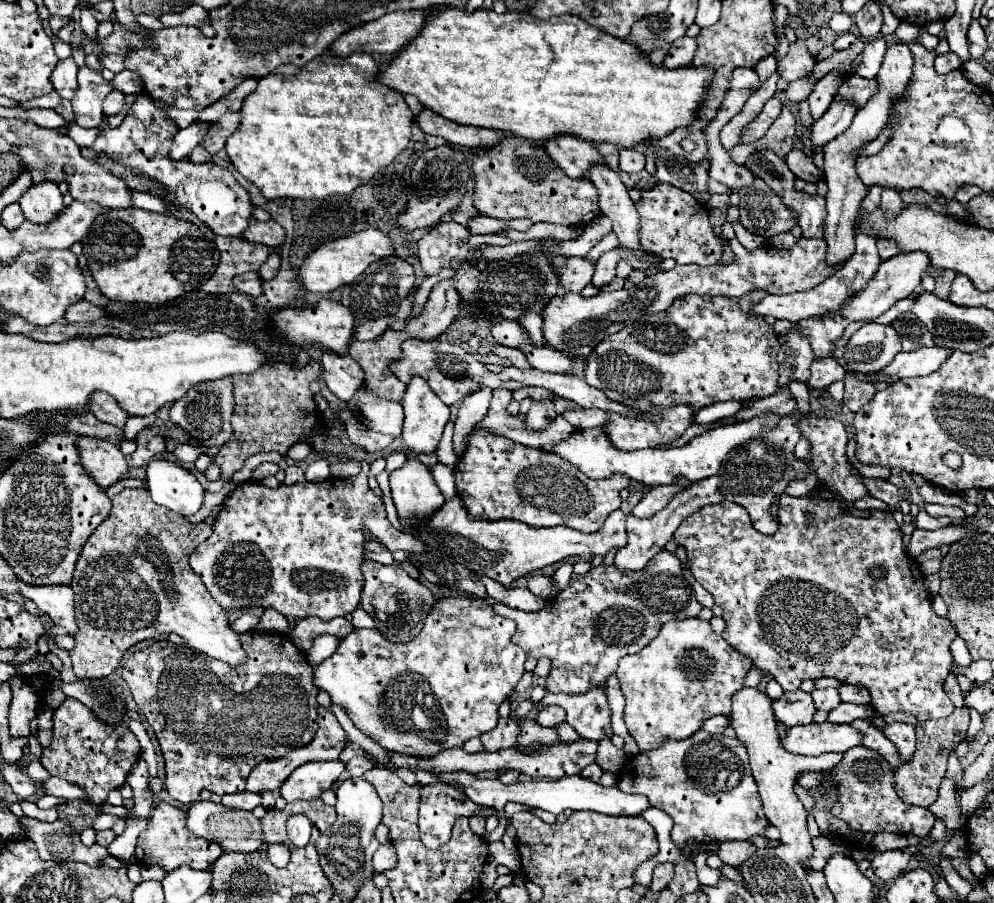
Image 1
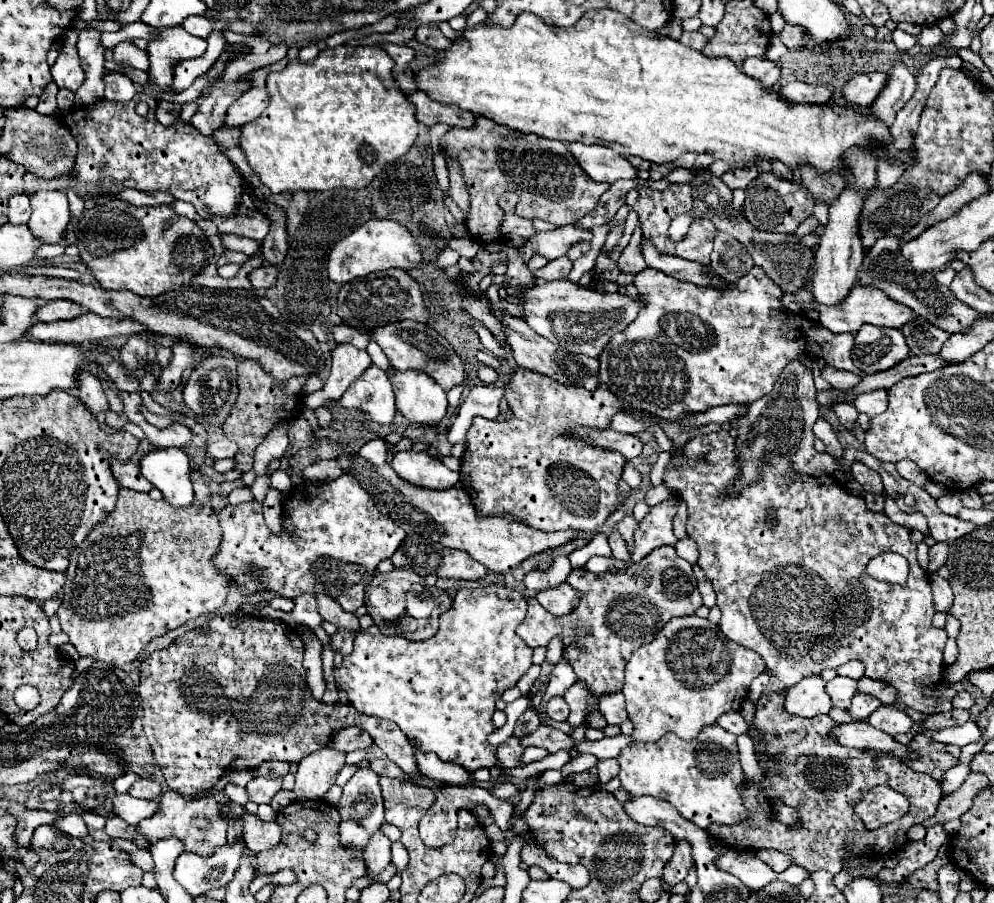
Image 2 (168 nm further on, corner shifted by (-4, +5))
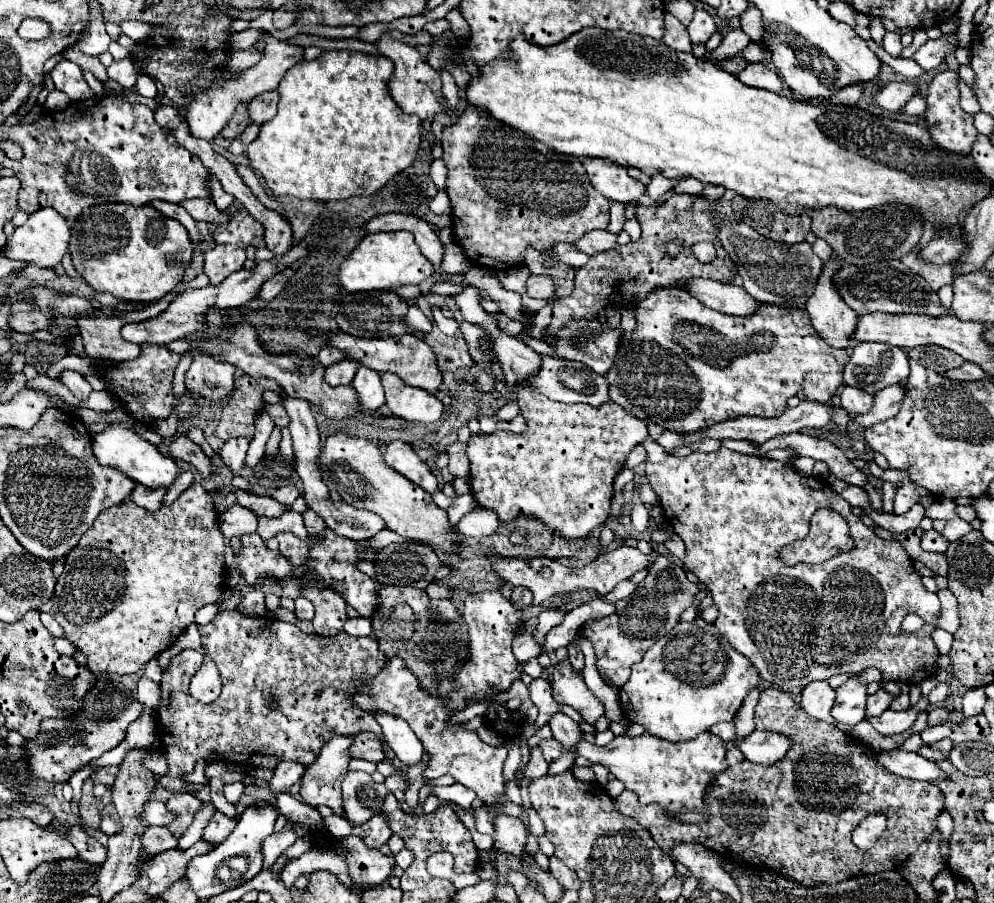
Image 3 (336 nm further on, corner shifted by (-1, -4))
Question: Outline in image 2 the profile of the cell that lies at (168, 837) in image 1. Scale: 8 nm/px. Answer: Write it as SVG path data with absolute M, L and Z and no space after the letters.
M165 792L159 800L159 810L151 818L141 820L137 832L149 844L155 844L163 838L177 838L183 844L185 852L195 852L199 856L211 856L211 852L227 844L227 824L221 820L219 804L213 796L187 800L177 792Z

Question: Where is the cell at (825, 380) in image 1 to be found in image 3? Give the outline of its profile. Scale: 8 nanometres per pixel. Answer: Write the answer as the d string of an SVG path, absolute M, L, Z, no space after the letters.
M844 387L844 391L840 393L840 407L848 411L850 417L856 417L856 415L864 415L872 409L872 403L874 403L874 397L864 393L862 389L856 389L856 387Z

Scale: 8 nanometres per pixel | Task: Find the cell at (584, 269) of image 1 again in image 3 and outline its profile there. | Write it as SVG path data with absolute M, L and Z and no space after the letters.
M532 275L526 283L526 293L530 297L536 297L536 299L548 299L554 295L554 281L552 277L542 277L542 275Z

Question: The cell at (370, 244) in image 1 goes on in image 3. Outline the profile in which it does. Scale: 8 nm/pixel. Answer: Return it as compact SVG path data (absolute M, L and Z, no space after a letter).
M410 231L366 235L360 245L340 265L340 285L346 291L382 291L400 285L418 285L434 273L432 263L420 253Z

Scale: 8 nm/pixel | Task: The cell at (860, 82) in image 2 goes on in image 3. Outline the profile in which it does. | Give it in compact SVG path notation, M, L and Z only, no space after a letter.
M890 83L882 87L876 95L874 101L888 111L900 111L914 95L918 95L918 87L914 83Z

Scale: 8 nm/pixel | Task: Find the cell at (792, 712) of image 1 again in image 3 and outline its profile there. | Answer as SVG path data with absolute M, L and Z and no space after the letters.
M812 681L804 691L802 691L802 701L800 707L814 719L830 723L838 727L842 732L850 735L853 726L844 725L830 715L830 709L834 705L836 691L830 687L828 681Z

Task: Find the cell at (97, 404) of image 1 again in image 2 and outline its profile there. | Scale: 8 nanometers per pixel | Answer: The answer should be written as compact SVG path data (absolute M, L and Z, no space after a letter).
M91 372L79 374L79 398L93 414L109 410L109 400L107 400L107 394L101 386L101 380Z

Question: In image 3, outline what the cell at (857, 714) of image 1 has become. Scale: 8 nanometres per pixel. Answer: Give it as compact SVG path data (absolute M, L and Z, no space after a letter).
M878 689L874 695L868 697L868 709L866 709L866 715L880 715L882 711L886 711L890 707L890 703L894 701L896 697L890 695L886 689Z

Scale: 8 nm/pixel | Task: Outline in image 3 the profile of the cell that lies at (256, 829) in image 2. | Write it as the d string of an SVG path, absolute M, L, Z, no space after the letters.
M290 821L284 825L282 831L272 833L270 837L266 837L266 839L264 839L264 845L262 845L262 849L264 849L264 869L272 867L274 861L276 861L296 839L298 839L298 835L296 835L294 823L290 823Z

